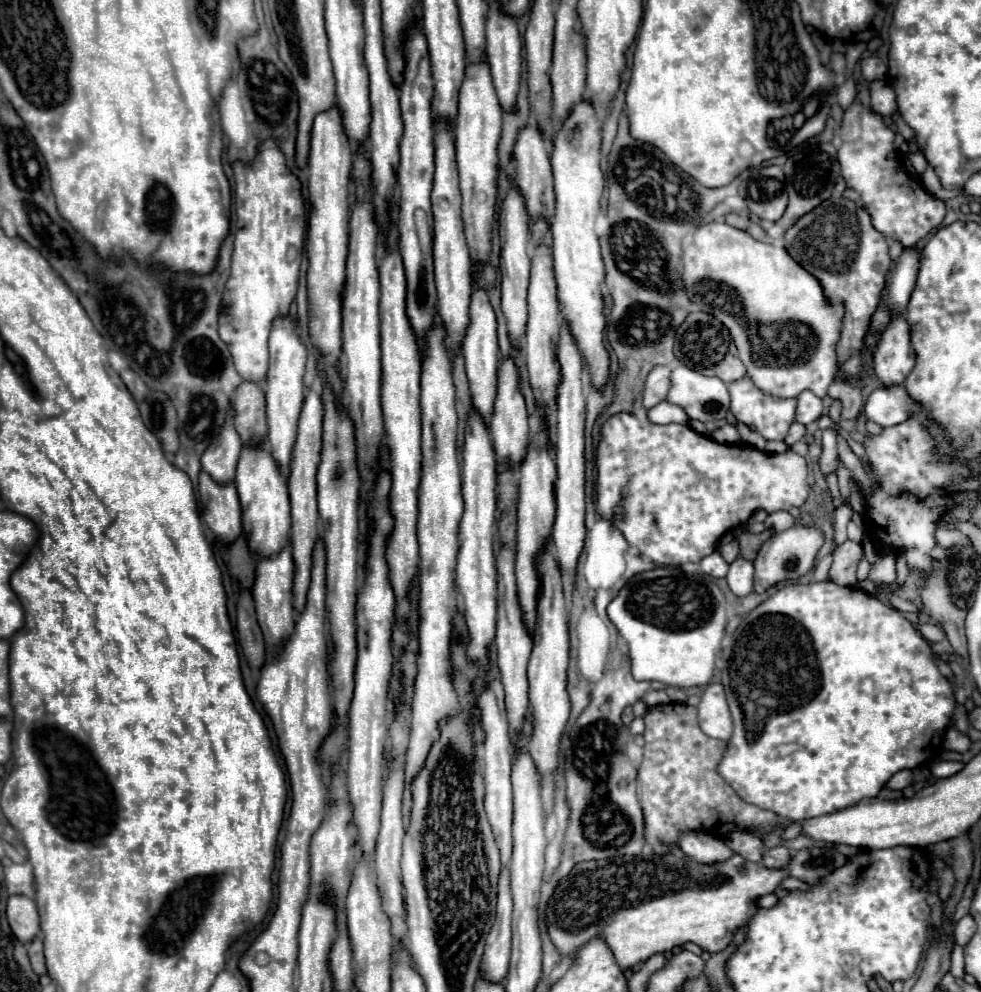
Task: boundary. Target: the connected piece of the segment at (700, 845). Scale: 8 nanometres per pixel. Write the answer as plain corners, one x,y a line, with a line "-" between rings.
698,830
698,832
682,832
678,838
678,846
686,856
692,856
698,862
720,862
732,856
732,850
716,836

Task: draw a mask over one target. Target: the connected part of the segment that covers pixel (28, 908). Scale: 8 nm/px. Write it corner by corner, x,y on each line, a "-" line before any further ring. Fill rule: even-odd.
10,896
8,898
8,924
14,936
20,942
30,942
40,932
40,918
36,910
36,902
28,896

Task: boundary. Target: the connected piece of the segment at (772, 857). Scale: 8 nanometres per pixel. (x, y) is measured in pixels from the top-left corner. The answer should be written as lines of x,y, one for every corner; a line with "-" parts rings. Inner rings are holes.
776,846
776,848
768,848
762,856
762,864
766,868
784,868
786,862
790,862
790,852
782,846

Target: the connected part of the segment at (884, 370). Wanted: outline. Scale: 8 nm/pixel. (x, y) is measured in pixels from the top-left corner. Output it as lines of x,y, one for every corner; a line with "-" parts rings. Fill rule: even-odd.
892,312
890,314
890,322
882,330
880,340
878,340
878,348
874,352
874,370
876,370
876,376
880,378
880,382
884,386
902,384
906,380
906,376
910,374
910,370
914,368
914,362
916,362
916,350
912,346
912,338
910,338
910,326
908,326
904,314

